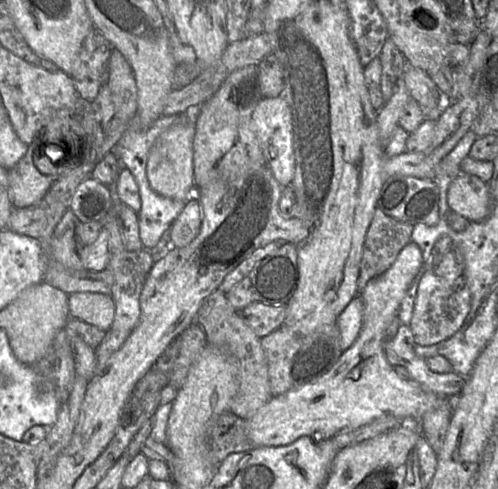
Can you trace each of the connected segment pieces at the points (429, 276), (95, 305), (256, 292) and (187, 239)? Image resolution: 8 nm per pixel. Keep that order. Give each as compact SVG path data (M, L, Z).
M424 268L410 323L415 343L420 346L430 346L447 340L462 327L470 307L470 290L463 275L448 280L437 276L434 268Z
M75 292L68 296L70 317L108 331L114 316L115 303L111 295L98 292Z
M283 243L275 252L259 261L249 274L235 284L226 297L240 310L253 302L286 304L295 292L298 281L297 248L293 243Z
M196 197L186 201L184 209L172 223L168 231L168 238L173 247L188 245L198 234L202 222L202 208Z

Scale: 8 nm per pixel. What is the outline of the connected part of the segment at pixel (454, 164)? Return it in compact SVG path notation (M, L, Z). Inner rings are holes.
M469 130L437 167L437 173L433 181L439 189L439 209L442 220L440 225L449 226L446 219L446 215L450 210L448 205L448 187L451 181L459 174L461 161L468 156L476 138L476 135Z

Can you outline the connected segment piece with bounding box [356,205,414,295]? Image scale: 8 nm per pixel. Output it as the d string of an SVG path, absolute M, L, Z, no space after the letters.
M379 205L376 207L364 241L356 295L362 293L372 278L393 265L402 249L411 242L413 227L386 215Z

